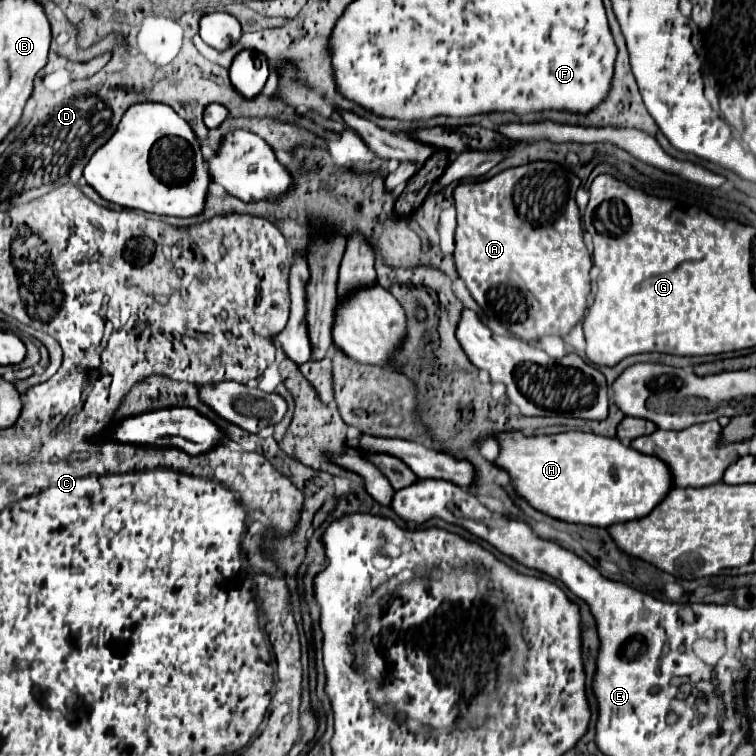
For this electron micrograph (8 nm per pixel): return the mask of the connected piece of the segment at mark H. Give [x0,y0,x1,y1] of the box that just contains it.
[496,432,674,528]

